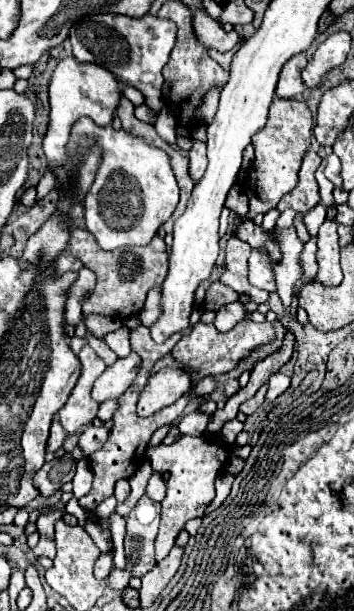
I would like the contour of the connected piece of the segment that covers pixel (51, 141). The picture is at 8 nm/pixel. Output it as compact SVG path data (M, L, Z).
M67 57L67 59L59 61L53 71L51 83L49 83L49 103L51 103L49 117L51 117L51 121L49 121L47 135L43 139L43 151L47 155L47 163L55 169L65 167L71 171L75 167L75 161L69 163L65 143L69 141L73 123L81 115L87 115L97 125L111 125L119 97L121 97L121 89L119 89L117 79L109 71L103 71L103 67L93 65L93 63L89 63L89 65L79 63L75 57Z

